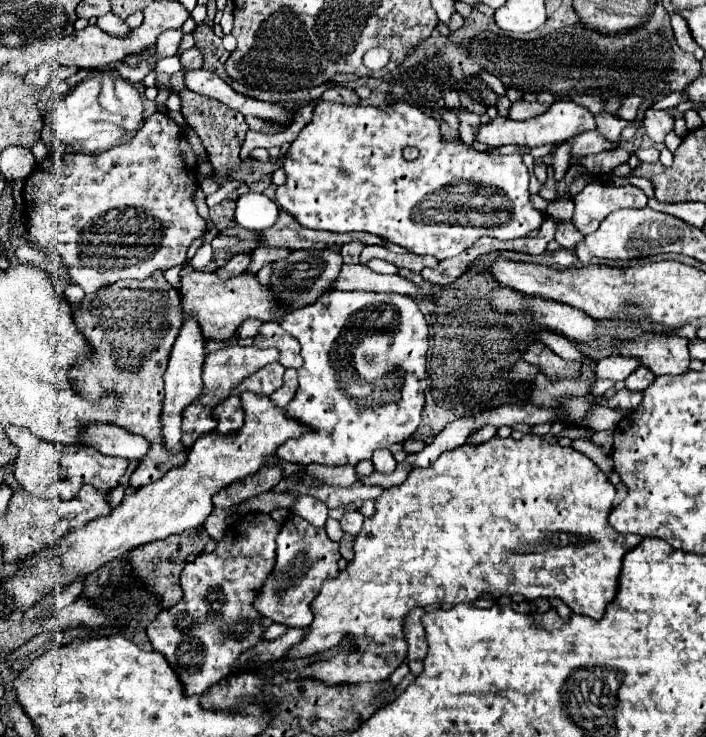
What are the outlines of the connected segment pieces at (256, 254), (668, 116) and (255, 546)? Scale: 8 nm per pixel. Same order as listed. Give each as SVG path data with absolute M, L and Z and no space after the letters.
M260 246L260 248L256 248L252 252L252 264L250 264L250 268L246 272L256 274L266 262L284 260L286 254L290 254L290 248L264 248L264 246Z
M648 108L644 112L644 122L642 122L646 136L652 142L664 142L664 136L672 132L674 128L674 116L668 110L652 110Z
M248 512L240 516L236 522L230 524L214 552L198 554L194 562L188 562L184 566L180 574L180 585L184 592L182 602L178 602L170 610L160 612L146 628L152 648L166 656L168 664L184 682L186 694L202 694L212 688L218 680L226 678L232 672L232 666L238 662L242 652L254 648L258 642L264 640L262 636L266 632L266 626L262 624L262 614L258 614L254 608L254 596L258 596L262 584L274 570L278 532L280 524L274 522L270 514Z

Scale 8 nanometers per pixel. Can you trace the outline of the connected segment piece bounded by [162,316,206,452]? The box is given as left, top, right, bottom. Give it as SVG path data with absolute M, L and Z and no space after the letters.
M186 316L182 330L176 338L176 344L172 348L168 370L164 374L166 396L164 396L164 408L162 408L162 436L164 436L166 448L170 448L172 452L184 450L184 446L180 442L180 436L182 436L180 414L186 406L190 406L194 402L194 398L202 396L202 364L204 364L204 358L206 358L206 352L204 352L202 328L198 328L198 320L194 320L194 316Z

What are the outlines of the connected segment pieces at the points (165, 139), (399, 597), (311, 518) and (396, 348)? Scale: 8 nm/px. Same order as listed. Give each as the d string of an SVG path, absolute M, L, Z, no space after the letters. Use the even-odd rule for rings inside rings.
M154 112L146 122L144 126L138 130L138 134L128 142L128 144L122 144L122 146L114 146L98 156L92 156L92 154L52 154L46 162L40 162L32 174L26 178L26 184L24 184L24 202L26 202L26 216L28 216L28 232L30 236L36 240L34 244L38 244L38 248L50 256L50 260L54 262L60 262L66 272L68 272L68 280L70 284L76 284L80 286L84 292L96 292L100 286L108 286L108 284L114 284L118 280L126 280L126 278L136 278L136 280L144 280L148 278L152 272L156 270L166 270L166 268L172 268L176 264L184 264L186 262L186 250L188 246L192 244L194 238L198 238L204 230L206 230L206 222L204 218L198 214L194 202L192 202L192 192L199 183L197 179L197 166L198 162L195 156L192 156L192 148L186 140L186 134L178 130L176 122L170 120L166 114L162 112Z
M494 436L490 440L486 440L484 444L472 446L472 444L464 444L458 446L450 452L444 452L434 464L430 464L430 468L414 468L414 472L410 472L410 476L406 478L406 482L402 482L400 486L388 488L376 502L378 510L374 512L374 516L364 520L362 530L356 534L356 542L354 542L354 560L348 564L346 572L340 572L334 580L326 580L326 584L322 586L320 594L316 596L316 600L312 602L312 612L314 612L314 622L310 624L308 636L296 644L286 658L302 658L302 656L314 656L320 654L332 646L338 644L338 640L342 640L346 634L352 636L358 652L360 652L360 660L348 658L346 654L324 660L324 662L316 662L310 668L298 670L298 672L290 672L290 678L318 678L326 684L360 684L360 682L380 682L386 680L406 658L406 640L402 634L402 620L408 614L410 608L416 606L442 606L442 604L458 604L458 602L474 602L478 596L482 594L492 594L492 596L502 596L502 594L522 594L526 600L536 600L536 598L562 598L572 612L576 614L586 614L592 618L602 618L606 606L612 602L614 594L616 594L616 586L618 586L618 574L622 568L622 558L628 550L632 550L634 546L640 544L640 536L636 534L620 534L616 532L610 522L610 510L612 510L612 500L616 498L616 486L608 480L608 476L582 452L574 450L574 448L562 448L560 444L548 444L544 442L544 438L540 436L522 436L520 440L514 438L500 438Z
M302 495L296 499L292 512L316 526L324 526L328 519L328 508L324 502L308 495Z
M330 290L324 298L310 306L290 312L282 320L282 328L298 338L302 346L304 366L298 370L300 388L286 406L288 414L298 422L308 424L316 434L304 434L288 440L278 448L278 458L294 464L326 464L326 466L356 466L360 460L370 460L376 448L390 448L394 442L406 440L422 420L426 384L426 352L428 352L428 322L418 304L402 294L374 292L340 292ZM378 390L384 400L378 400Z

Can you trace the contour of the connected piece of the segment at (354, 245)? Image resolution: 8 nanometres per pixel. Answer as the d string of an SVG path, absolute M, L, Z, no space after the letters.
M350 242L350 244L344 244L340 248L340 254L344 258L344 264L358 264L360 262L360 252L362 252L364 244L362 242Z

